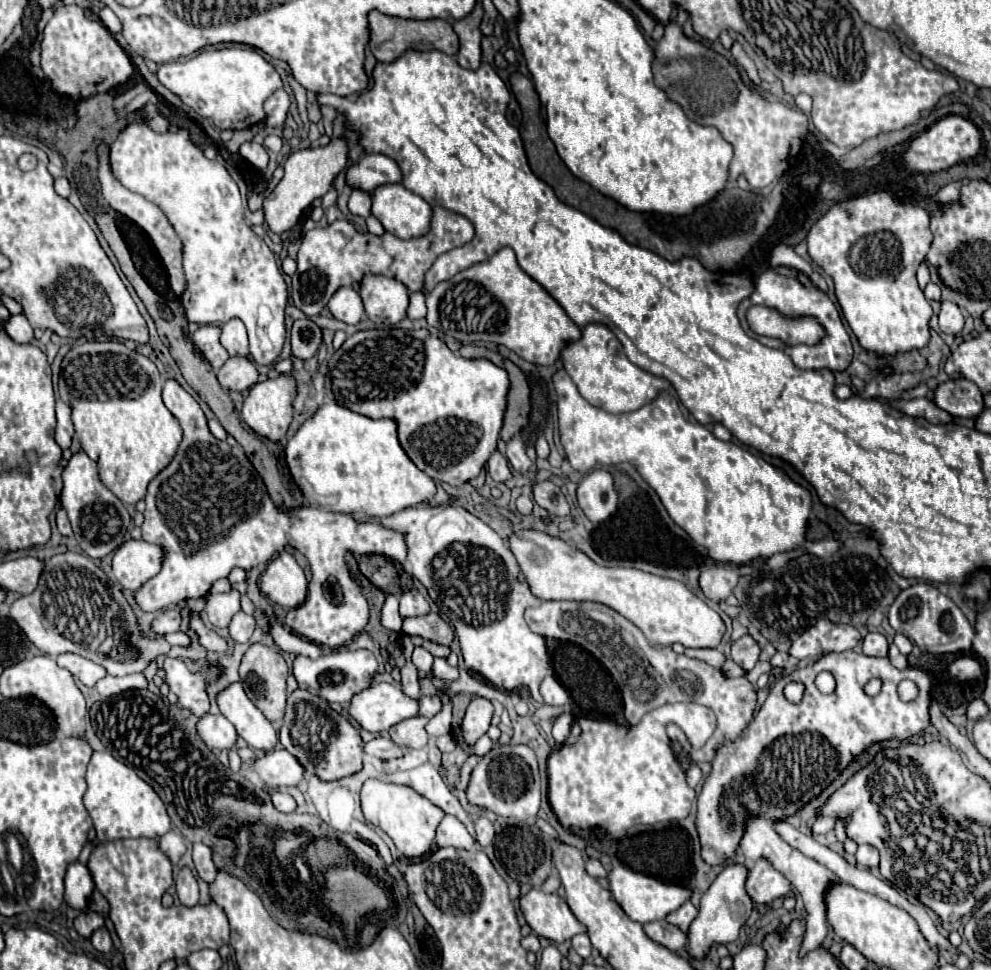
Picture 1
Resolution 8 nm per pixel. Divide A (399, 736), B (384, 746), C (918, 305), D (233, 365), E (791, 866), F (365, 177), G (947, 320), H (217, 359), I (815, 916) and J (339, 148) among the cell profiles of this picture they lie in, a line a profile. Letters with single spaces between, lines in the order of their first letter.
A
B
C
D
E I
F
G
H
J

